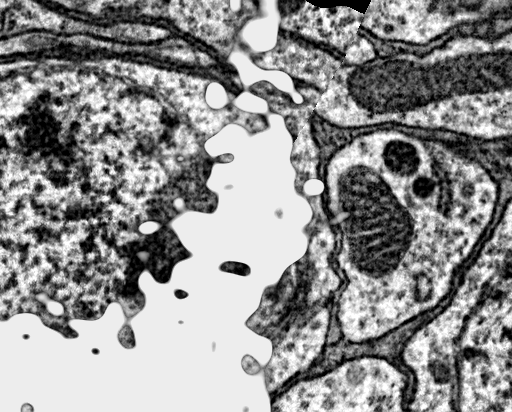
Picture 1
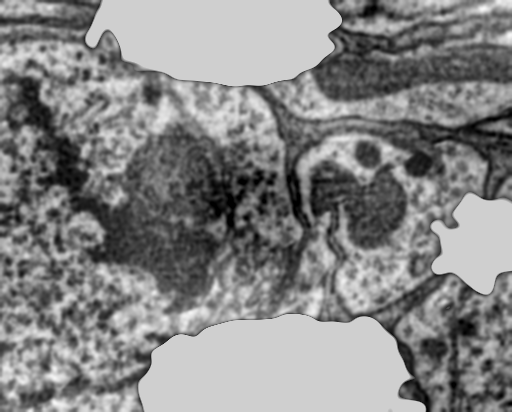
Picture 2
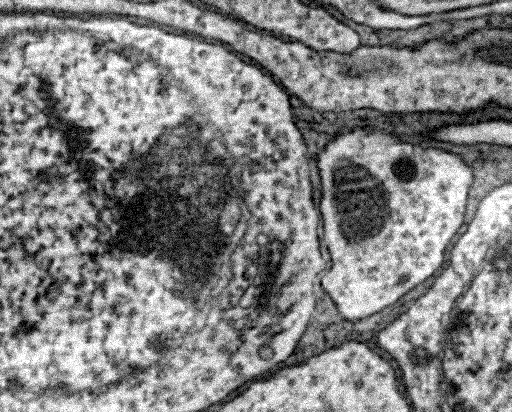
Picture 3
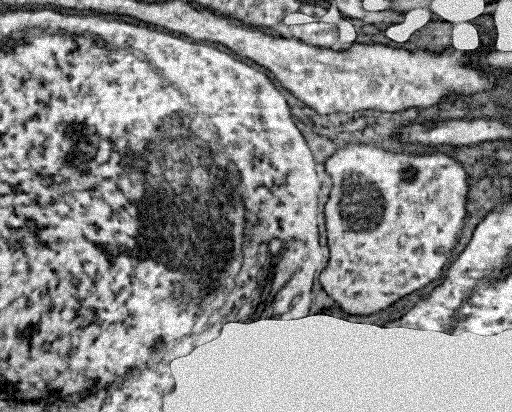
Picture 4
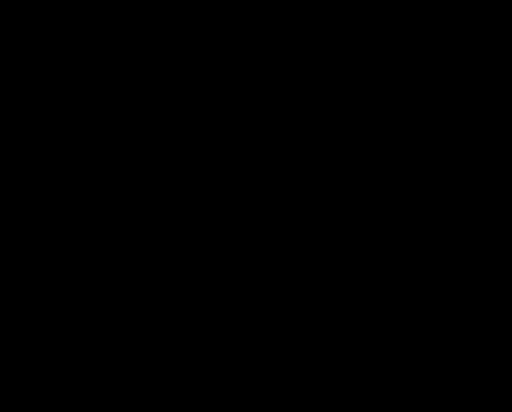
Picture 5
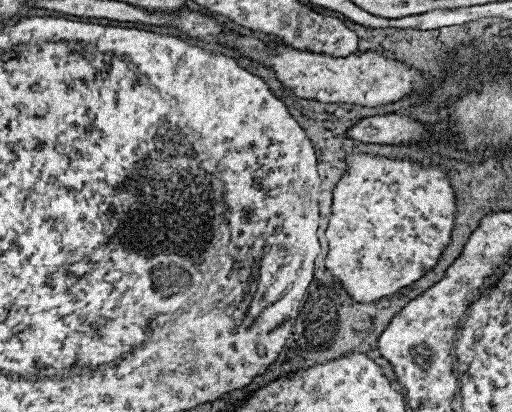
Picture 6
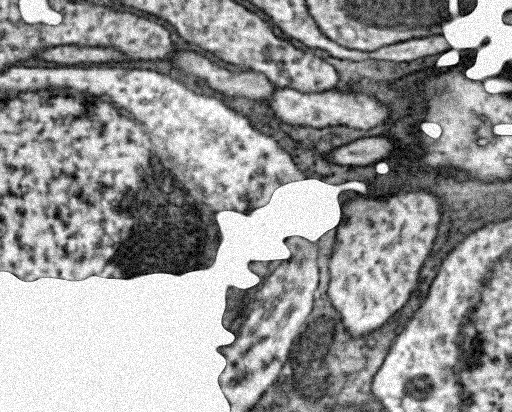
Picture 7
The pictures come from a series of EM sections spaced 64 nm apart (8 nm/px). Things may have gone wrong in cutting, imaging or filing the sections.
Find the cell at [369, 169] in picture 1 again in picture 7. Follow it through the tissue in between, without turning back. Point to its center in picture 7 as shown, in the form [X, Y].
[380, 248]

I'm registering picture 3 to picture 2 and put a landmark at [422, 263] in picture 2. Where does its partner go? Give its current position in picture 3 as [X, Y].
[408, 271]

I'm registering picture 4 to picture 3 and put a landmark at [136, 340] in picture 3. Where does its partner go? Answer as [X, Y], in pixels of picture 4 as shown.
[136, 347]

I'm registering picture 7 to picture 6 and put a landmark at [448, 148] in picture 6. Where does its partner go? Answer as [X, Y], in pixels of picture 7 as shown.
[448, 162]

